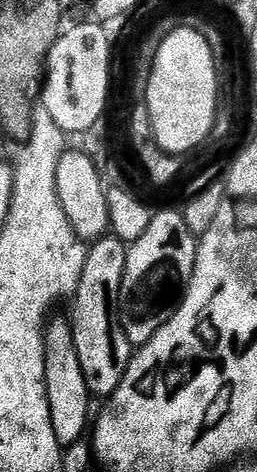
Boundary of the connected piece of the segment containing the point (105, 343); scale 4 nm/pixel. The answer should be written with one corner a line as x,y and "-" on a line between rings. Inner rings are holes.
111,234
91,241
86,254
86,266
82,266
82,278
71,301
74,350
78,350
78,362
93,397
107,398
114,394
114,390
118,390
134,355
134,346
126,338
118,319
118,297
127,257
128,248

